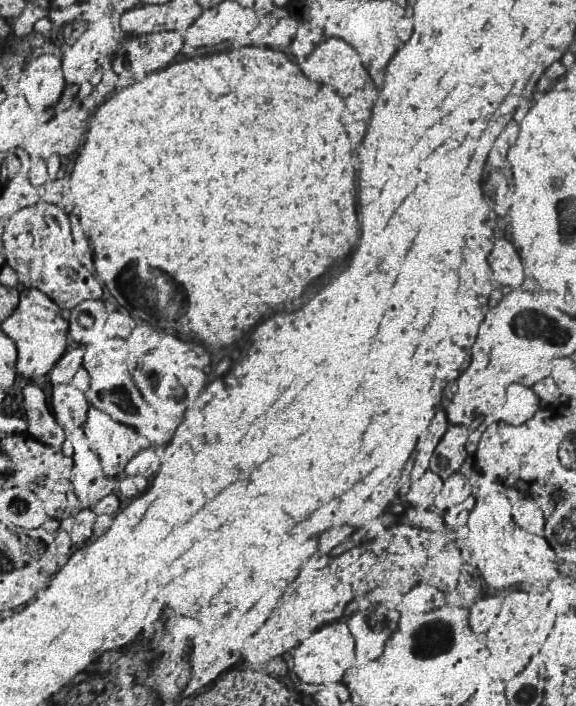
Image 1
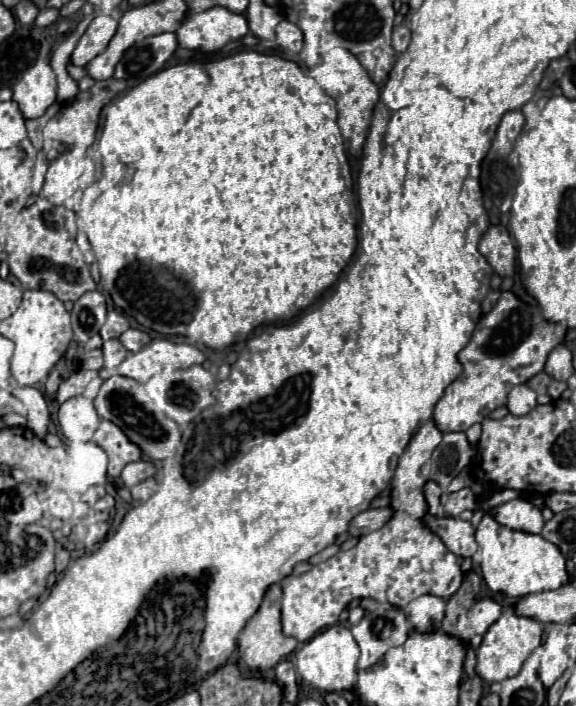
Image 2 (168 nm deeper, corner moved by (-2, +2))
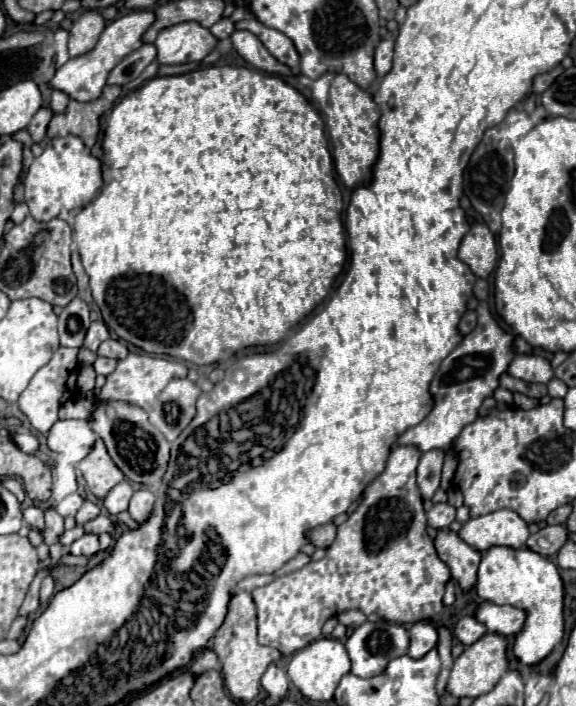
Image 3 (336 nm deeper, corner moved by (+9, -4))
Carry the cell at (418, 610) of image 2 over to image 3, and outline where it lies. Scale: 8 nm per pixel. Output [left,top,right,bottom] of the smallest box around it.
[408,620,438,658]

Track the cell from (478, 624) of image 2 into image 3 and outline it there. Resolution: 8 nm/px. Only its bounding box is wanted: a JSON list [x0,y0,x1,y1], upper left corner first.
[454,616,486,646]

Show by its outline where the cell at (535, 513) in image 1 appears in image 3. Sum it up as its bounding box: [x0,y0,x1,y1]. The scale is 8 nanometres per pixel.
[460,508,528,552]

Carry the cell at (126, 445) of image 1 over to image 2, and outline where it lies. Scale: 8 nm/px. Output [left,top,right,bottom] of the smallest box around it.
[93,420,141,478]

